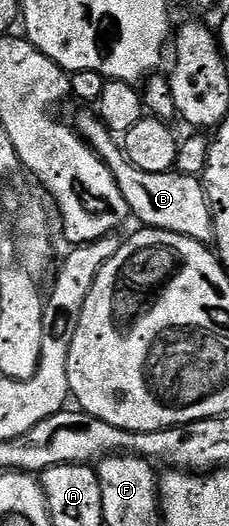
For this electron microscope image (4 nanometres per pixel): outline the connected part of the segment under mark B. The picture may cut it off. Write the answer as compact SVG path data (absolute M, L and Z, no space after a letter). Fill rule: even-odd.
M95 112L78 114L76 121L74 120L74 128L108 164L126 199L129 214L133 218L137 217L141 226L170 231L205 243L213 240L212 206L208 204L208 192L204 190L204 182L200 177L187 177L185 173L175 171L147 173L134 167L129 163L128 155L118 144L117 138Z

